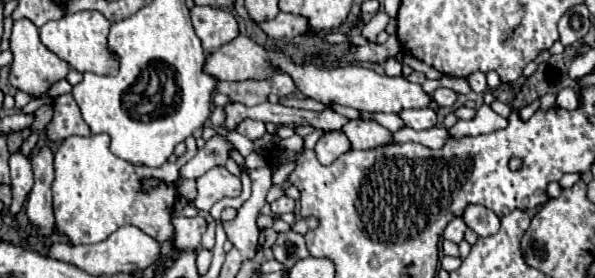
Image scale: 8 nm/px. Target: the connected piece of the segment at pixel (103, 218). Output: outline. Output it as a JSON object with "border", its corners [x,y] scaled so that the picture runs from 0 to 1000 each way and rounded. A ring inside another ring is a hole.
{"border":[[[178,482],[161,489],[118,489],[111,496],[97,547],[91,554],[91,770],[94,770],[94,827],[108,835],[118,878],[161,878],[178,863],[202,813],[222,806],[232,820],[255,820],[255,849],[266,871],[276,871],[289,849],[292,813],[286,770],[296,727],[296,669],[292,655],[303,633],[303,604],[326,568],[329,511],[319,489],[311,504],[313,547],[299,561],[299,583],[279,583],[269,604],[222,597],[218,583],[192,561],[182,532],[185,496]],[[262,640],[266,662],[252,683],[239,676],[239,647]]]}

